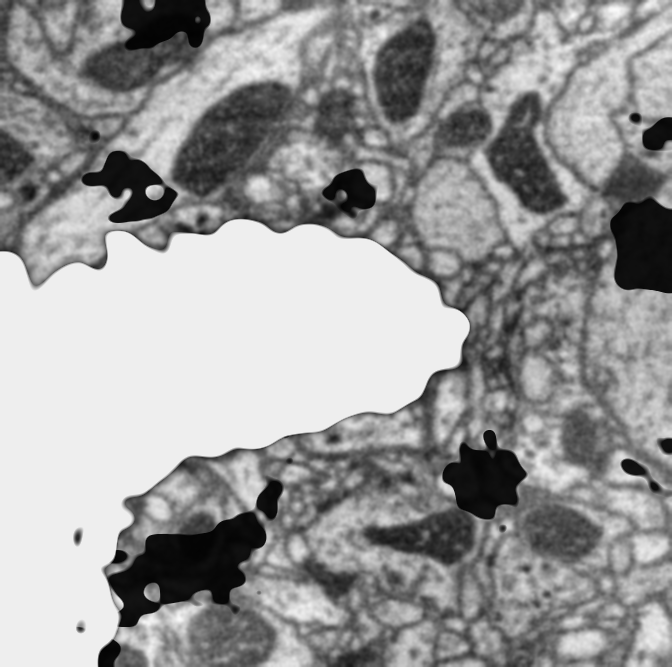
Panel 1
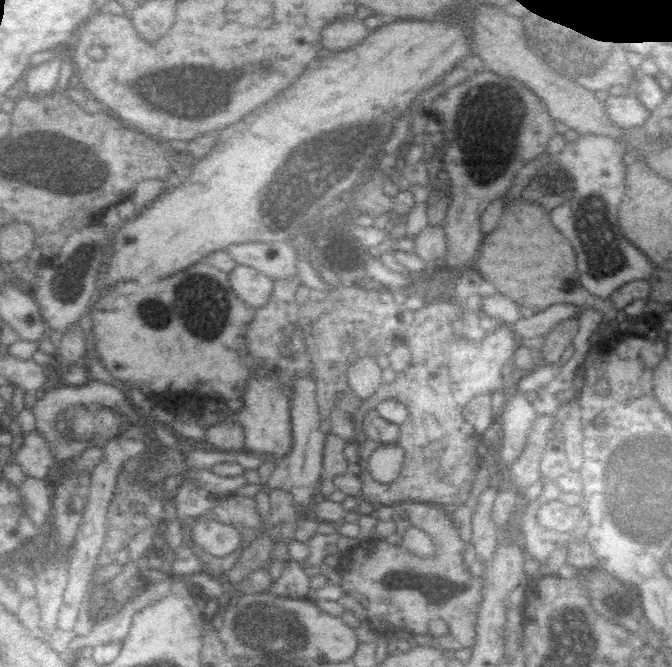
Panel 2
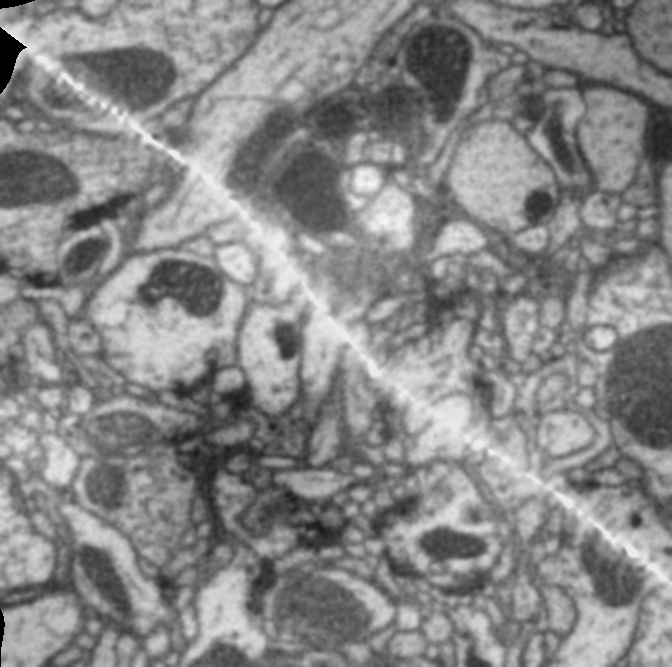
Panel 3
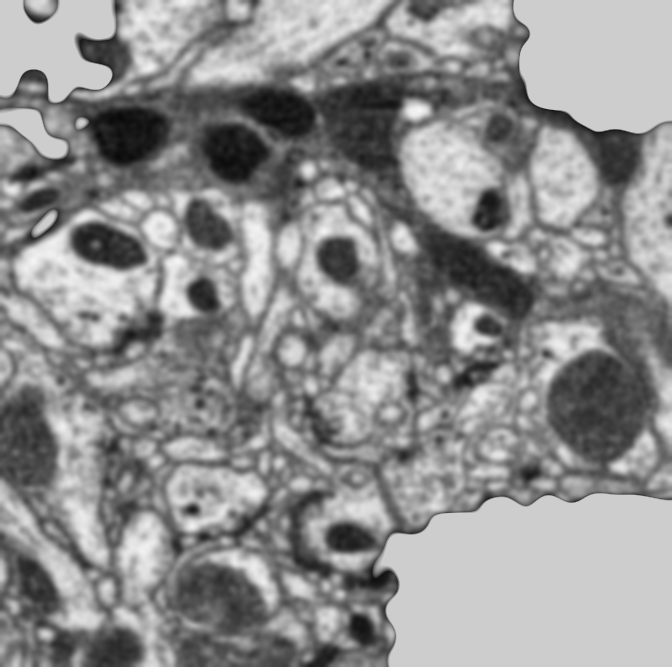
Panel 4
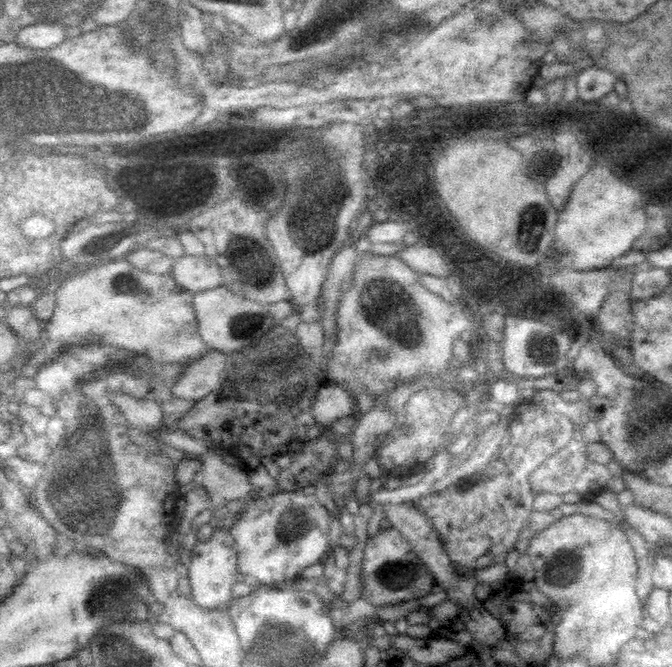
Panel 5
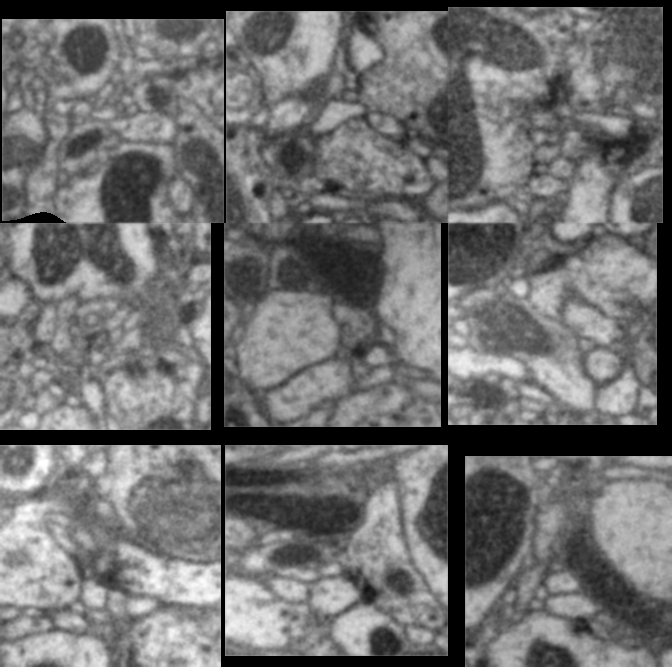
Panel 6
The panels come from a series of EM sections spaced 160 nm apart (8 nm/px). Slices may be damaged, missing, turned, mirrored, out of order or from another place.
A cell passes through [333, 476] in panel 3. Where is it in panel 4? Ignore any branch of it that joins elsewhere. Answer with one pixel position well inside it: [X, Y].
[188, 448]

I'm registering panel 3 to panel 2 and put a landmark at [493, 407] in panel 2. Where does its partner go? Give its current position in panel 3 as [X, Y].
[492, 339]

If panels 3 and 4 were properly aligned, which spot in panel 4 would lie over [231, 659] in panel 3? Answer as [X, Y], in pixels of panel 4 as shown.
[130, 634]

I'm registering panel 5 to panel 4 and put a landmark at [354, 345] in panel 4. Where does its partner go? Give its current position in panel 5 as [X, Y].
[406, 384]

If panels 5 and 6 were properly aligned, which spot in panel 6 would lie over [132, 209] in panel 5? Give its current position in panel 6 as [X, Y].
[284, 537]

